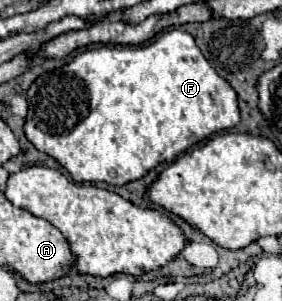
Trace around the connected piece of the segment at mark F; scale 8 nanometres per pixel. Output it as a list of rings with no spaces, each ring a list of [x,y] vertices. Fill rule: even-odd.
[[[166,30],[144,46],[90,48],[64,68],[46,72],[34,80],[28,94],[26,138],[60,162],[74,182],[106,182],[124,186],[140,180],[162,162],[172,162],[190,146],[228,130],[240,122],[234,88],[216,74],[202,56],[194,38],[184,30]]]

